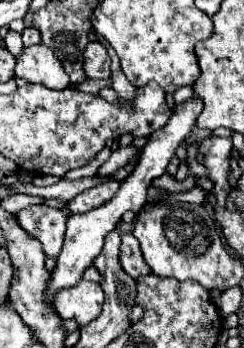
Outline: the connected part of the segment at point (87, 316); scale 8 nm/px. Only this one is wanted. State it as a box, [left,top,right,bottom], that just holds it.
[55,280,105,326]

